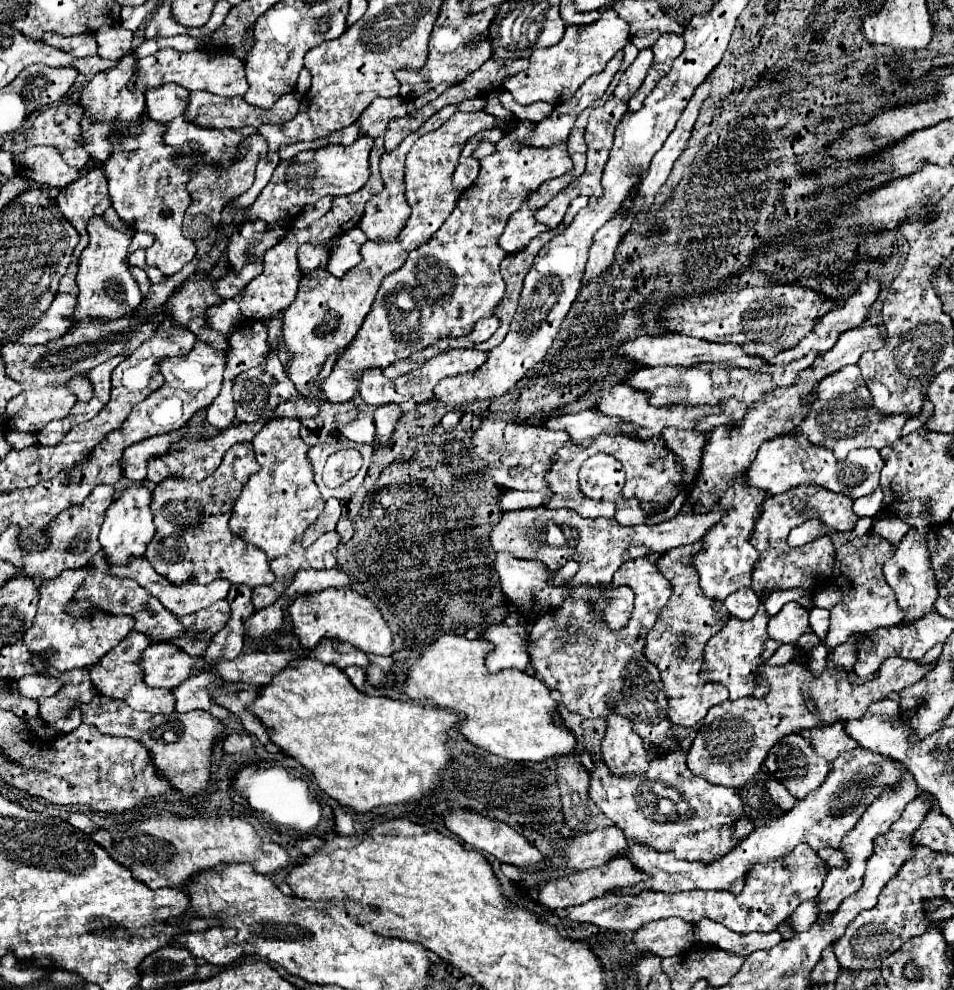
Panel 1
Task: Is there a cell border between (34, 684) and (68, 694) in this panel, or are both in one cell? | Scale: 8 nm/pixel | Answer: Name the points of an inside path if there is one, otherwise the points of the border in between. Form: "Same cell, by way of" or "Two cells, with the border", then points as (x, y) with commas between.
Two cells, with the border (38, 672), (61, 678), (62, 681), (62, 687), (59, 689), (59, 692), (56, 692), (52, 697), (40, 698), (38, 700)

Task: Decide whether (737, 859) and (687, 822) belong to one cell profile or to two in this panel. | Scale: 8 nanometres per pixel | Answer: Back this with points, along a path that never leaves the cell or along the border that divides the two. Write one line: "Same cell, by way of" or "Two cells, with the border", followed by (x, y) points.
Two cells, with the border (628, 840), (636, 840), (637, 843), (652, 847), (655, 851), (673, 854), (677, 859), (705, 863), (720, 859), (730, 850), (736, 848), (736, 846)

